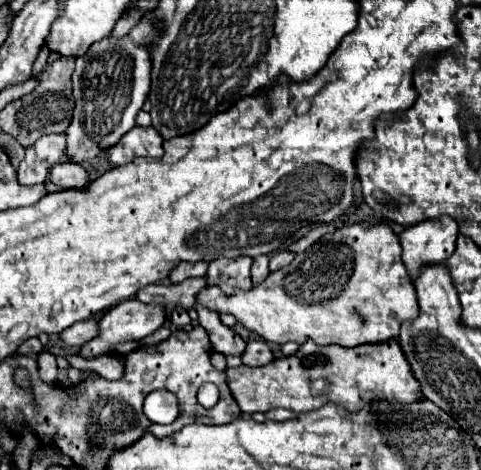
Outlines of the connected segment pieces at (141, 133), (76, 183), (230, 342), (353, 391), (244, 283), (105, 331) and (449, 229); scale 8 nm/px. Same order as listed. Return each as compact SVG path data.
M134 126L130 132L126 132L126 136L122 136L118 140L118 146L110 146L106 150L132 150L130 158L138 158L138 156L152 156L152 158L160 158L164 154L162 150L162 136L152 128L144 128L144 126Z
M62 162L50 168L50 182L58 188L86 188L88 174L80 164Z
M196 306L198 310L198 322L208 330L212 348L224 356L242 356L246 350L246 342L228 326L224 326L212 310L206 310L204 306Z
M392 338L388 342L378 342L378 344L360 344L356 348L342 348L336 344L330 346L320 346L312 340L300 344L296 354L278 358L270 362L270 366L262 368L252 368L252 366L238 366L226 370L228 374L228 386L232 390L232 396L236 398L238 406L242 412L268 412L270 408L286 408L296 414L318 410L328 402L340 402L346 410L360 410L364 406L370 406L374 412L390 412L394 406L402 404L414 404L420 402L422 396L422 386L418 378L410 370L410 362L406 360L404 350L400 348L398 340Z
M218 258L210 262L208 268L208 284L222 286L222 290L230 292L234 288L250 288L250 266L252 258Z
M126 300L114 308L110 308L100 320L98 320L98 334L88 340L78 356L80 358L86 358L86 360L92 360L92 358L98 358L102 354L112 354L114 352L114 346L122 344L122 342L130 342L130 340L142 340L146 336L150 336L154 330L158 330L164 322L164 308L162 306L154 306L154 304L142 304L138 300Z
M438 218L434 222L418 222L406 228L400 234L402 260L410 274L410 280L416 280L424 266L440 264L454 252L458 236L458 226L454 218Z

